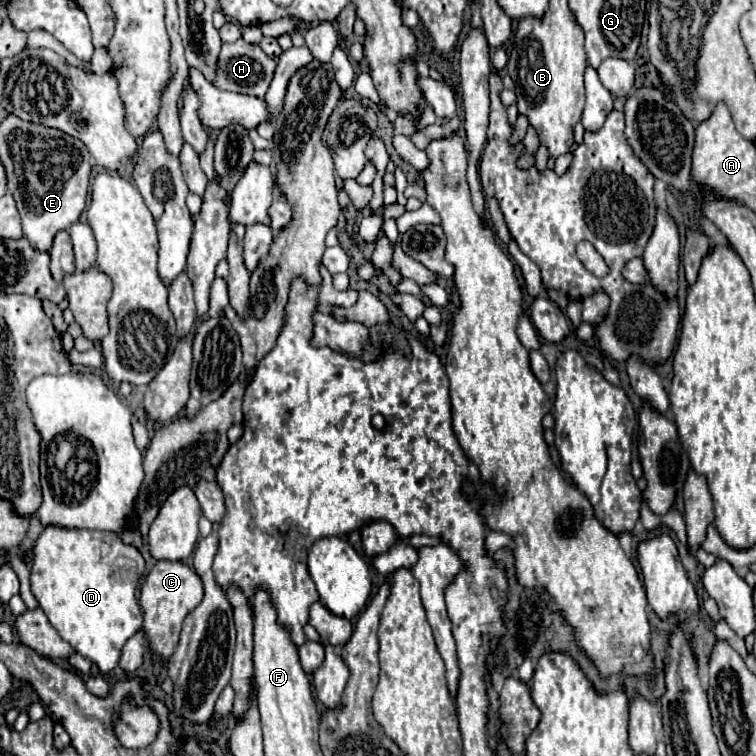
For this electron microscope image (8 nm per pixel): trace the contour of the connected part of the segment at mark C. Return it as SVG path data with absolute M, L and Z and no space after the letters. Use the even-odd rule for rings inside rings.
M158 561L142 585L142 611L144 611L144 631L150 641L150 649L156 653L156 661L168 661L178 645L180 629L184 617L202 601L202 581L198 573L186 561Z

